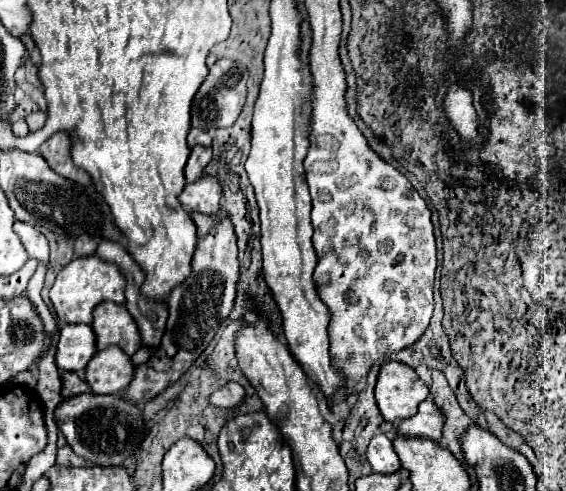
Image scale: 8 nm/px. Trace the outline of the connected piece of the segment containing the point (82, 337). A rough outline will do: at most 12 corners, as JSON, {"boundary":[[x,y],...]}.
{"boundary":[[92,325],[60,329],[56,365],[84,371],[96,351]]}

